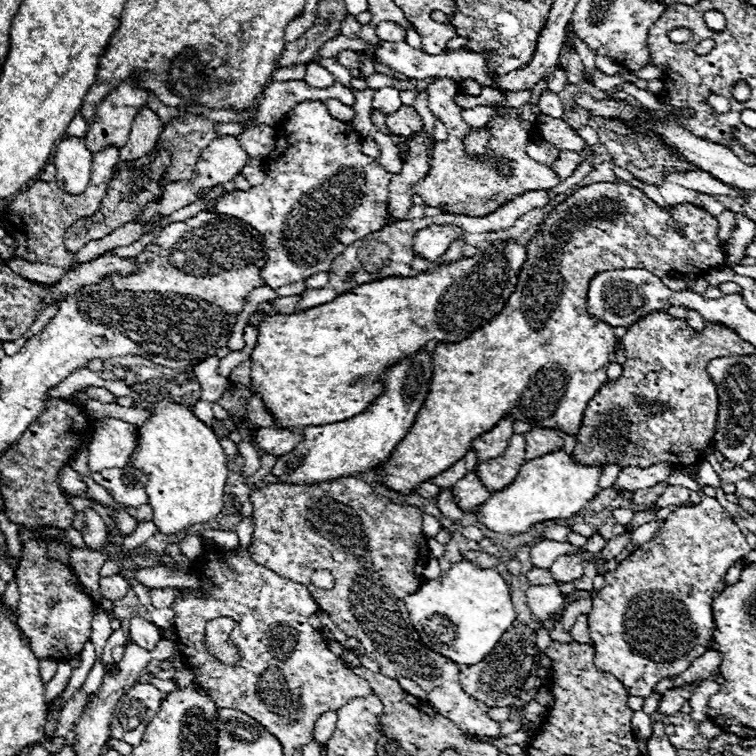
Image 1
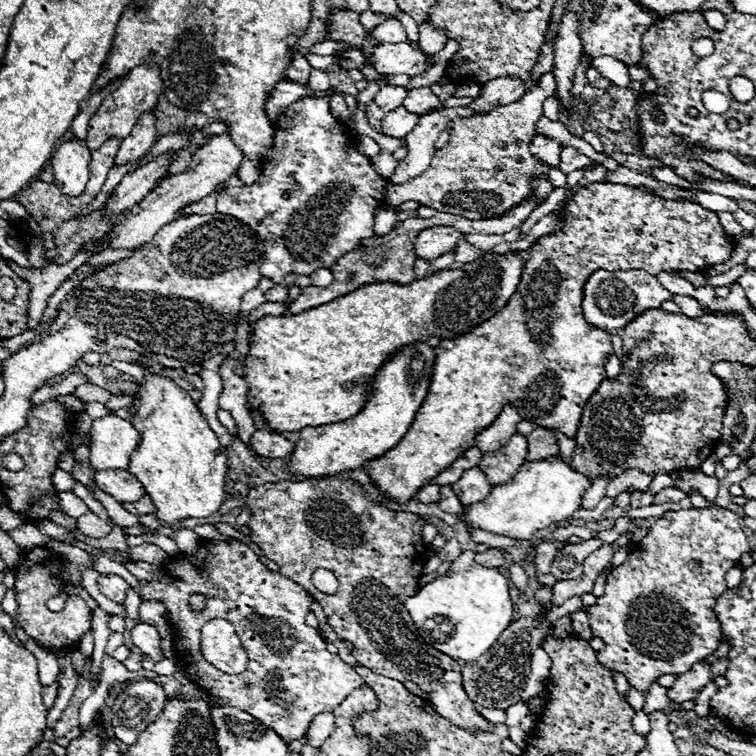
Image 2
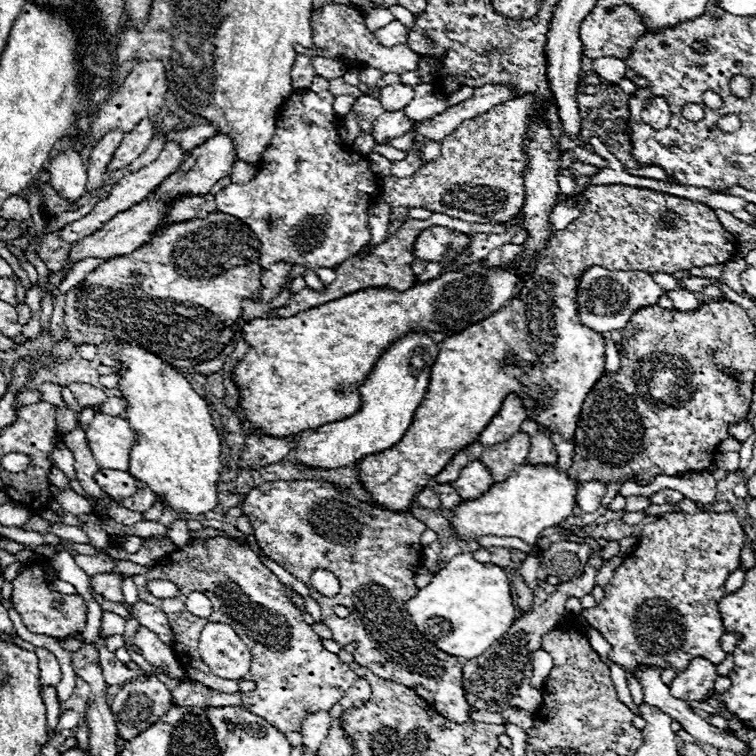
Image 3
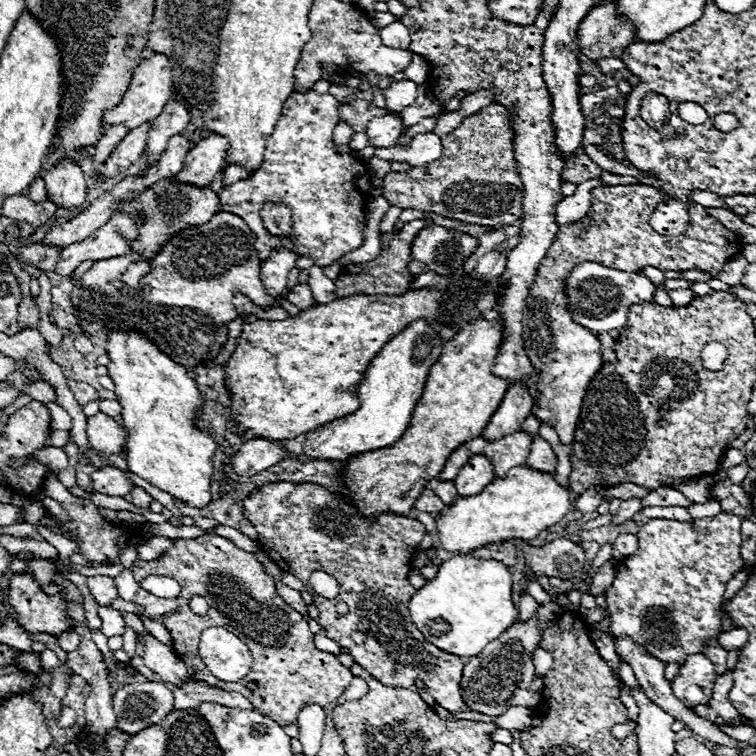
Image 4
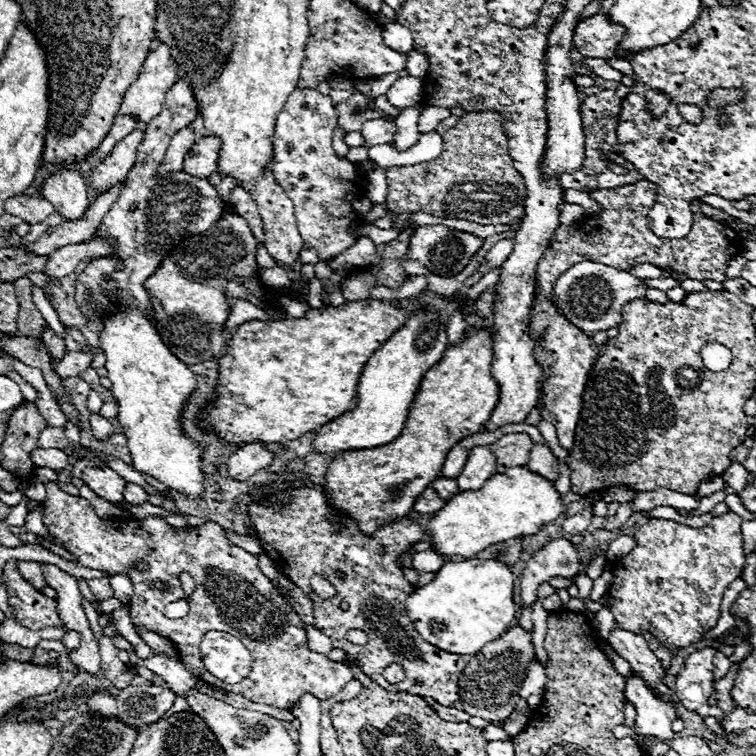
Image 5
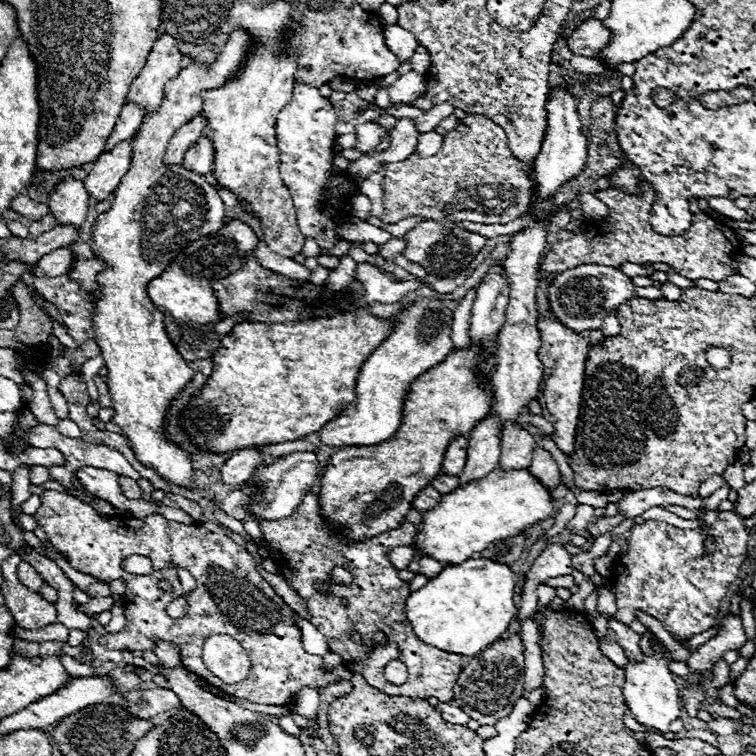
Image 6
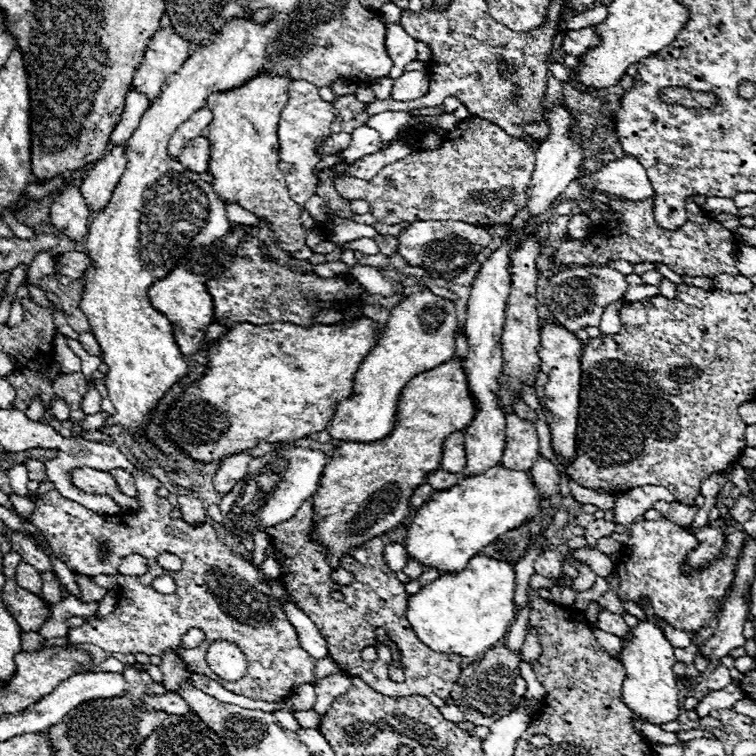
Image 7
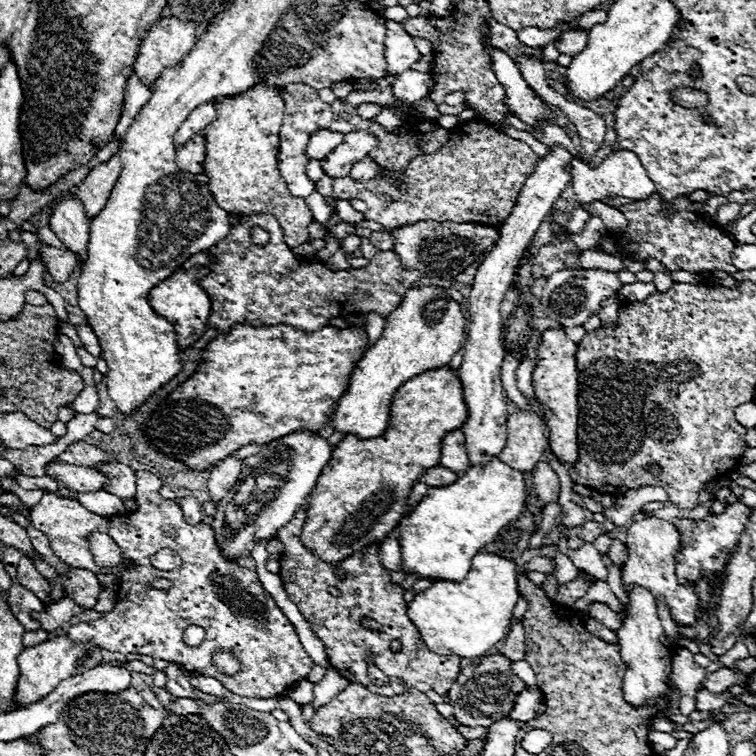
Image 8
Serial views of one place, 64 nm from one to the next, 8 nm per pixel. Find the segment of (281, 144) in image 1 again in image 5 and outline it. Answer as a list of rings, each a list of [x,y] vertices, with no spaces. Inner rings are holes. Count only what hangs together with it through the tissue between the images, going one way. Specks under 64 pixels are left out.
[[[296,88],[278,114],[276,132],[272,136],[274,152],[268,164],[296,208],[296,222],[304,248],[314,248],[318,258],[326,262],[356,244],[358,238],[354,230],[362,224],[362,218],[352,208],[352,202],[362,196],[366,182],[354,162],[338,158],[332,150],[332,132],[336,126],[338,118],[330,96],[314,88]],[[236,186],[230,192],[230,208],[250,224],[250,228],[258,240],[258,246],[264,244],[264,230],[262,230],[262,220],[256,210],[256,202],[248,192],[244,192],[242,186]]]

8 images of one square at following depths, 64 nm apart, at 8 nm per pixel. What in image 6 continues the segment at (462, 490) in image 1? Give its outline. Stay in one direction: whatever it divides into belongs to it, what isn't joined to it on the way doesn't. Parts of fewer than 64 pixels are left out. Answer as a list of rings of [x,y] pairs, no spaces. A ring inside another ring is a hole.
[[[486,416],[476,428],[470,432],[468,444],[468,460],[458,476],[460,484],[472,484],[482,480],[494,468],[498,468],[500,460],[500,430],[502,422],[494,416]]]

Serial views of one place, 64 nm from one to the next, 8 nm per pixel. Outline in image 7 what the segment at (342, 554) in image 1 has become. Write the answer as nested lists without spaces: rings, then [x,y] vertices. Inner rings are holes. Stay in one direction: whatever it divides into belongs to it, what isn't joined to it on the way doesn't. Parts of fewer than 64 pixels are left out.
[[[304,500],[302,508],[298,508],[298,512],[290,520],[286,520],[286,524],[276,524],[274,528],[266,528],[266,534],[270,536],[272,546],[284,558],[284,564],[282,564],[284,570],[280,574],[280,580],[284,582],[290,598],[298,604],[298,608],[324,634],[326,644],[328,644],[328,654],[338,662],[340,670],[348,672],[348,676],[360,676],[362,680],[366,680],[366,684],[370,688],[374,688],[376,692],[382,692],[384,696],[436,694],[442,700],[450,698],[450,690],[462,670],[460,668],[462,658],[434,652],[416,638],[416,632],[412,630],[410,622],[406,620],[408,594],[404,590],[404,584],[396,578],[396,572],[386,566],[384,556],[382,556],[386,544],[392,544],[392,542],[404,544],[406,526],[390,530],[378,538],[368,540],[366,544],[362,544],[358,548],[348,550],[340,558],[340,564],[342,564],[342,568],[346,568],[348,572],[354,574],[354,580],[350,586],[338,586],[330,580],[330,566],[326,562],[328,550],[324,546],[320,546],[318,542],[312,542],[312,538],[310,538],[312,516],[314,516],[314,504],[312,504],[312,500]],[[332,592],[340,592],[344,596],[344,600],[334,600]],[[376,628],[384,628],[388,638],[398,646],[400,660],[402,660],[404,672],[406,672],[404,684],[396,684],[388,678],[392,650],[390,650],[390,646],[376,642],[376,638],[374,638]],[[366,646],[376,646],[378,658],[374,662],[362,660],[360,652]]]

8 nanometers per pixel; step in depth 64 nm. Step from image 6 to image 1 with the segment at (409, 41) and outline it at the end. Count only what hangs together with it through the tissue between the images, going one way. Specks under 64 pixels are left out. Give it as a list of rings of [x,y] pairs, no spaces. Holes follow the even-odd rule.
[[[386,20],[376,26],[376,36],[378,36],[378,40],[384,40],[384,42],[402,42],[406,32],[396,22]]]

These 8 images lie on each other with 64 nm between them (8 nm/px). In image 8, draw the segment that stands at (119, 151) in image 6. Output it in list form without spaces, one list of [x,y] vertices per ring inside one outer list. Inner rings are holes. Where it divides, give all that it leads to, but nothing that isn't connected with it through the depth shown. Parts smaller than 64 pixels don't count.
[[[116,152],[108,162],[102,162],[94,170],[90,170],[90,174],[78,184],[76,196],[82,200],[88,218],[94,218],[106,206],[108,196],[112,194],[114,182],[118,180],[120,172],[122,172],[122,162]]]

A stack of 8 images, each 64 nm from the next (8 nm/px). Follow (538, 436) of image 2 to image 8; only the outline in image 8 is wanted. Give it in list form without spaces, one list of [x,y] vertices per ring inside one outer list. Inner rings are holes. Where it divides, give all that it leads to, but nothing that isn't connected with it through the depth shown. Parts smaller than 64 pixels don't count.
[[[538,462],[536,464],[536,468],[532,470],[532,480],[534,480],[534,494],[540,500],[544,500],[544,502],[558,500],[558,492],[560,492],[558,476],[548,466],[548,462]]]

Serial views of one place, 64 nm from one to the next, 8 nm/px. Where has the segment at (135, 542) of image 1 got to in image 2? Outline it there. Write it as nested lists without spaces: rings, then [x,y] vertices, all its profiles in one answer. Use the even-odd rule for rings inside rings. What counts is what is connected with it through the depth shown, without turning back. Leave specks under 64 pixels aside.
[[[155,513],[140,516],[139,523],[144,528],[143,535],[149,535],[154,533],[160,526]]]

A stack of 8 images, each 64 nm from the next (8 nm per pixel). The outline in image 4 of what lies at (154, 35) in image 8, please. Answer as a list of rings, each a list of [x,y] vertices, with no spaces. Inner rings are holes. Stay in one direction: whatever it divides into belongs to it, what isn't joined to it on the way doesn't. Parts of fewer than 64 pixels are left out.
[[[156,54],[152,58],[142,60],[132,72],[130,88],[124,92],[120,104],[102,114],[102,132],[114,124],[126,124],[126,128],[132,130],[148,120],[154,120],[164,110],[170,94],[172,94],[172,72],[168,68],[168,58],[164,54]]]

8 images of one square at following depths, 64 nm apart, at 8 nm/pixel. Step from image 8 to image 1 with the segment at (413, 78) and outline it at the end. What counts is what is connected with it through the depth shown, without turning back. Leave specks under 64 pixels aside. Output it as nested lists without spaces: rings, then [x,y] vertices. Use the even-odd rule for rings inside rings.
[[[380,88],[374,92],[374,100],[372,100],[372,108],[382,112],[382,114],[392,114],[402,106],[400,102],[400,90],[396,88]]]

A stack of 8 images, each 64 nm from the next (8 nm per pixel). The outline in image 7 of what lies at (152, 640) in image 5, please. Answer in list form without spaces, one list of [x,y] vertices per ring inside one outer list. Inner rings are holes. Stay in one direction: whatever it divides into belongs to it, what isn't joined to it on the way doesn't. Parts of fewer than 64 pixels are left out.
[[[166,652],[160,656],[162,658],[162,664],[160,664],[160,670],[164,674],[164,688],[166,690],[172,690],[176,692],[178,684],[186,678],[186,666],[182,664],[182,660],[176,656],[176,652]]]

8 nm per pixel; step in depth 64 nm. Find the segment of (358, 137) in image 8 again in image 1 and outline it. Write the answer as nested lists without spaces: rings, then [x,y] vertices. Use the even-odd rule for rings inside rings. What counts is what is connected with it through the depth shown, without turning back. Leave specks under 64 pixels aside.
[[[402,104],[398,112],[386,116],[386,126],[392,130],[392,134],[410,136],[410,134],[422,130],[422,120],[412,106]]]

